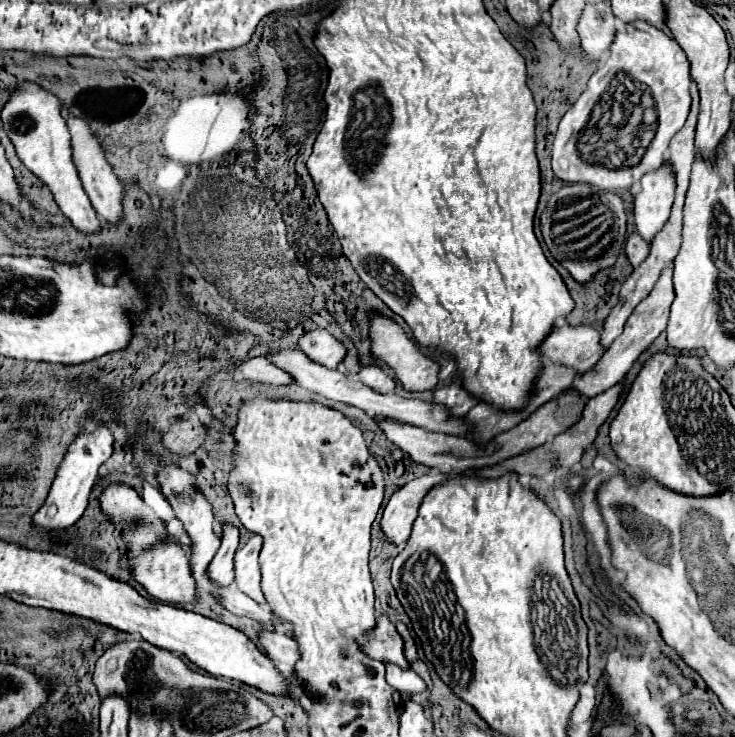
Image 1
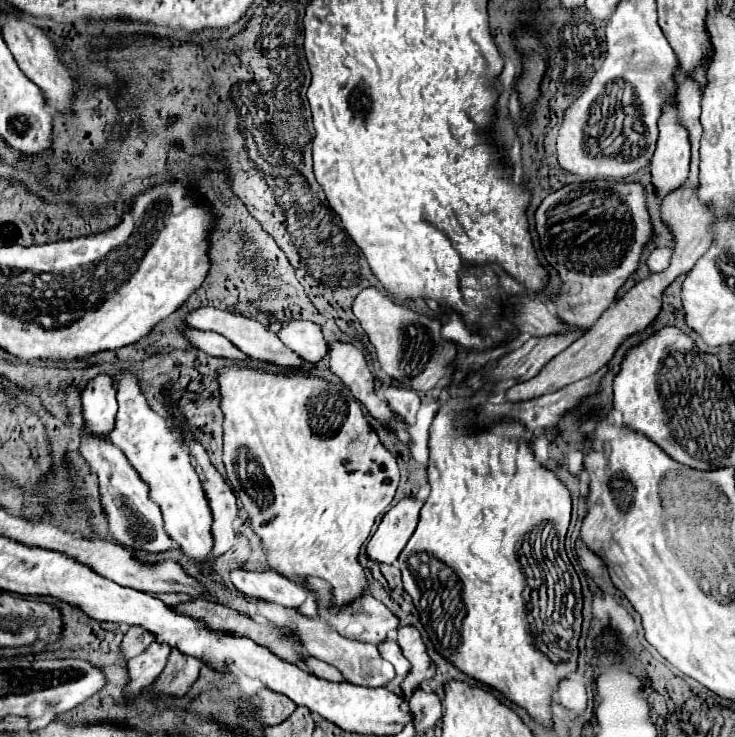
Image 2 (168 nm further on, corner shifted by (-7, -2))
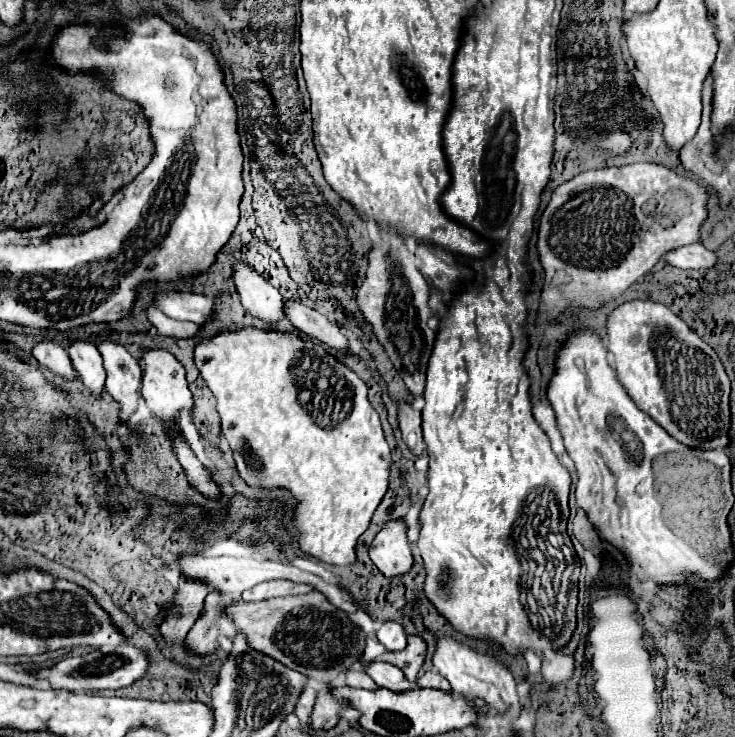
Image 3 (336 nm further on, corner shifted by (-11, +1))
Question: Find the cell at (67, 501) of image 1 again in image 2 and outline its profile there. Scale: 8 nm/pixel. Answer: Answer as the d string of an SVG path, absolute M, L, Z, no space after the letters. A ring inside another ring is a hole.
M105 373L97 375L81 389L81 395L83 395L87 429L97 435L109 435L109 431L115 425L115 411L117 411L115 387L111 377Z

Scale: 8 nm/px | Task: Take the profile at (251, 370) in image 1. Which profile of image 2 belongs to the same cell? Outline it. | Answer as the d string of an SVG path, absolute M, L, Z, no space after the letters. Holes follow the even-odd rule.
M183 329L183 337L191 343L191 347L205 351L207 355L227 357L227 359L245 359L247 355L241 353L229 339L213 331L197 331L197 329Z

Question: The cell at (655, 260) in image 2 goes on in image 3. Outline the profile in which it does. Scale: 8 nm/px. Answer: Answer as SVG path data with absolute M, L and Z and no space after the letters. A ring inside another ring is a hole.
M689 244L667 252L665 260L675 268L711 268L715 264L715 254L701 244Z

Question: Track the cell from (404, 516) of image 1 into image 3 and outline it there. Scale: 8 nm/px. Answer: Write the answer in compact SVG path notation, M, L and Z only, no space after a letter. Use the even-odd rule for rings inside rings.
M403 518L389 520L369 546L369 558L385 576L409 572L413 564L411 542L407 538L407 522Z

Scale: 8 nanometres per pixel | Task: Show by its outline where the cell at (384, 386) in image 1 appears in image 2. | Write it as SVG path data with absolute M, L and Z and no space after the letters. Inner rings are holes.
M389 387L381 393L389 407L407 423L415 425L415 417L419 411L419 395L413 389L401 389L401 387Z

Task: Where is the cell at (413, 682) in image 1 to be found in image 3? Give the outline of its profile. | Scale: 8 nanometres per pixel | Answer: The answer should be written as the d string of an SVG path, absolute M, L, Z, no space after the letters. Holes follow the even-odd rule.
M385 622L379 632L377 632L379 642L385 646L387 652L401 652L407 646L407 638L405 632L401 628L401 624L397 622Z

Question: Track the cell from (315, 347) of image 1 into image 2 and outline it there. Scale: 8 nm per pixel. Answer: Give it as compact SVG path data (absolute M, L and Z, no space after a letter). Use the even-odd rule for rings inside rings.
M289 319L289 321L283 321L277 329L273 327L273 321L271 321L271 329L275 329L275 335L283 341L283 345L295 351L301 359L311 363L327 361L329 347L323 339L321 329L315 323L303 321L303 319Z

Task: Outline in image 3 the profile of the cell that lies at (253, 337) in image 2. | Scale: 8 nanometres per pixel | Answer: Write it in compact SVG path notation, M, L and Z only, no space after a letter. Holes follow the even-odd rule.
M157 290L155 306L169 318L195 322L205 326L213 320L213 300L203 294L193 292L173 292L173 290Z

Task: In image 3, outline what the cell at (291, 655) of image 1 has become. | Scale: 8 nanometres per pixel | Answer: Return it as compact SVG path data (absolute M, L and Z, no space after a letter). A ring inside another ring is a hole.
M357 670L345 672L345 684L353 688L375 688L375 682L365 672L357 672Z

